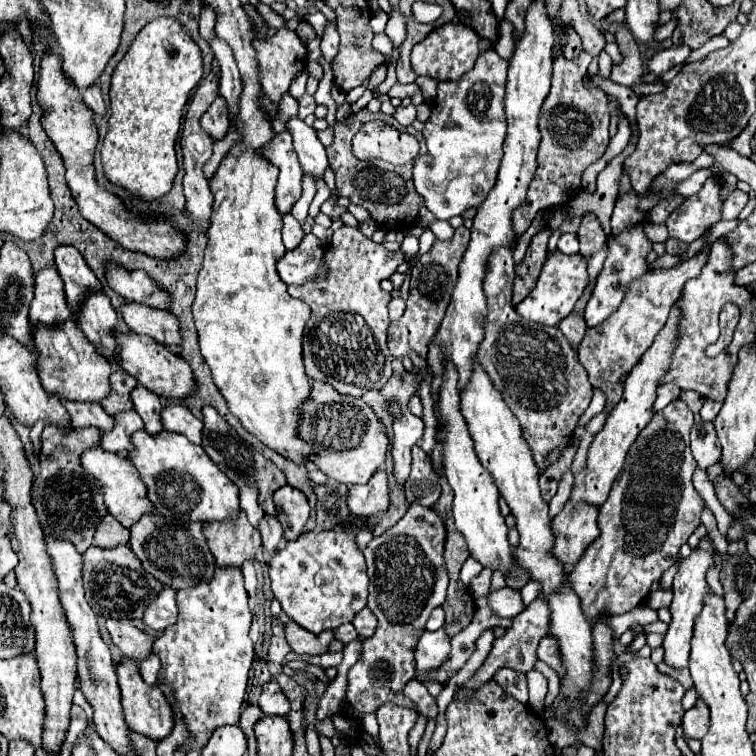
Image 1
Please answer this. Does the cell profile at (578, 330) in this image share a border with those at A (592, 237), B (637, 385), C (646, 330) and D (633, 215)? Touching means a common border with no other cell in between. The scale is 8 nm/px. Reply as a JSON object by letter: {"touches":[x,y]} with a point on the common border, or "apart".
{"A":"apart","B":"apart","C":{"touches":[581,338]},"D":{"touches":[584,320]}}

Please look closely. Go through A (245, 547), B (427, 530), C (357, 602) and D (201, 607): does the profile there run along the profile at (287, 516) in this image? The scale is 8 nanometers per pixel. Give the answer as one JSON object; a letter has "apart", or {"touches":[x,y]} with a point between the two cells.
{"A":"apart","B":"apart","C":{"touches":[295,538]},"D":"apart"}

